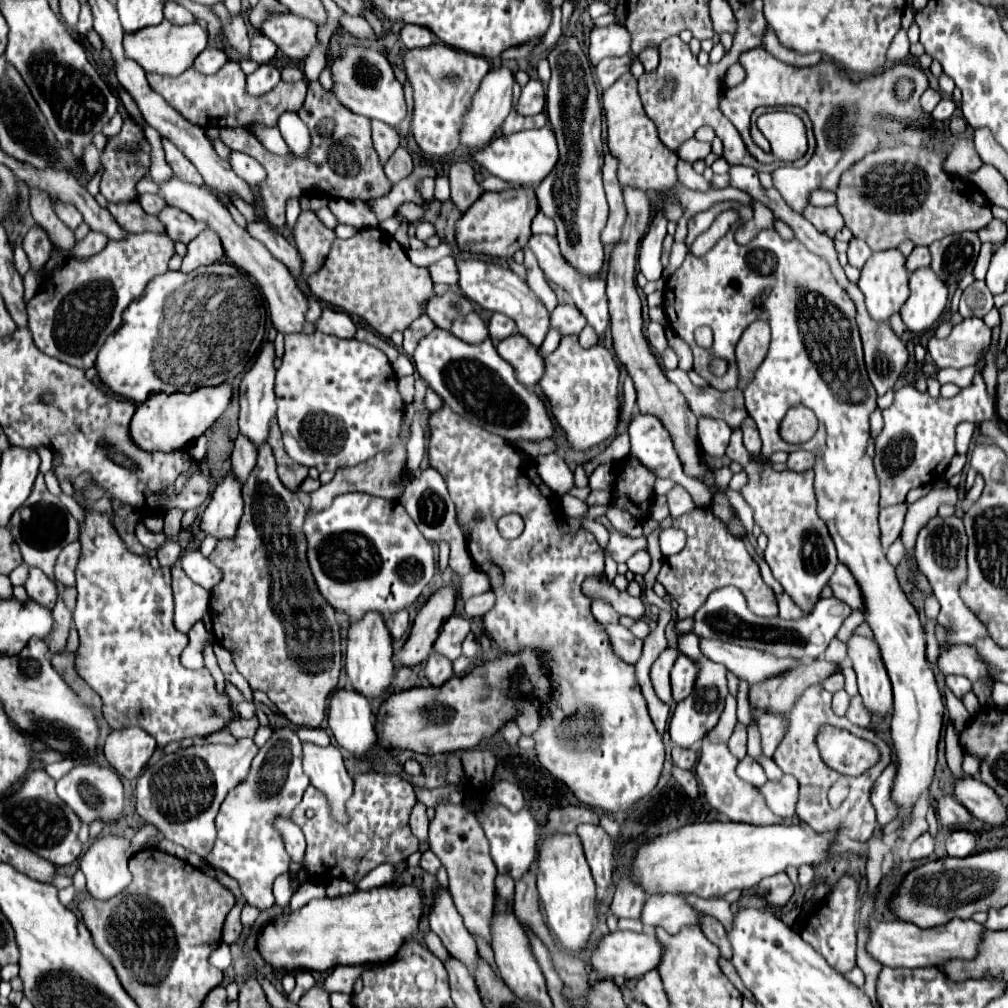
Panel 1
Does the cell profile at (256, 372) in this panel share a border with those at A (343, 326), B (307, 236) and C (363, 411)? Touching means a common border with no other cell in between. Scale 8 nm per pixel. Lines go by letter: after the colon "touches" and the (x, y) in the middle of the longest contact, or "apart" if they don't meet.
A: apart
B: apart
C: touches (274, 393)

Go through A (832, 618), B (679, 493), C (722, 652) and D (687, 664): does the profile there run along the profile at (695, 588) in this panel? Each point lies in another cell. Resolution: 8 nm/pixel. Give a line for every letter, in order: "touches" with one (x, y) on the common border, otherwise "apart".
A: touches (744, 597)
B: touches (685, 512)
C: apart
D: apart

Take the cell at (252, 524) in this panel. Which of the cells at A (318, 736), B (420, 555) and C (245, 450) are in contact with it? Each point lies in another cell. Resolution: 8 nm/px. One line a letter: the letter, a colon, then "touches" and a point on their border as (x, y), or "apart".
A: touches (308, 727)
B: touches (308, 565)
C: touches (253, 467)

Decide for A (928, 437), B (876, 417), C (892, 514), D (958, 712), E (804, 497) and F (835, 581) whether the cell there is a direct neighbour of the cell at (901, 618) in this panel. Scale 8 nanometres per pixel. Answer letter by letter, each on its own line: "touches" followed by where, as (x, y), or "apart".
A: touches (876, 482)
B: touches (869, 422)
C: touches (879, 531)
D: touches (943, 700)
E: touches (822, 518)
F: touches (856, 582)

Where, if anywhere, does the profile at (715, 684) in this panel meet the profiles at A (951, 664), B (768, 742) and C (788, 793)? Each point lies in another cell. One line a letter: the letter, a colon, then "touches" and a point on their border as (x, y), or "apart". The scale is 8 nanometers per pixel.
A: apart
B: apart
C: apart

